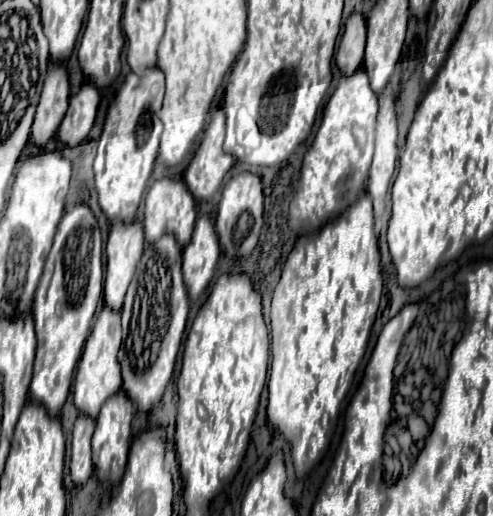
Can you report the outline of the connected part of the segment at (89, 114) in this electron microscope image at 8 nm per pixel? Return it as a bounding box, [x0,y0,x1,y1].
[58,84,100,146]

